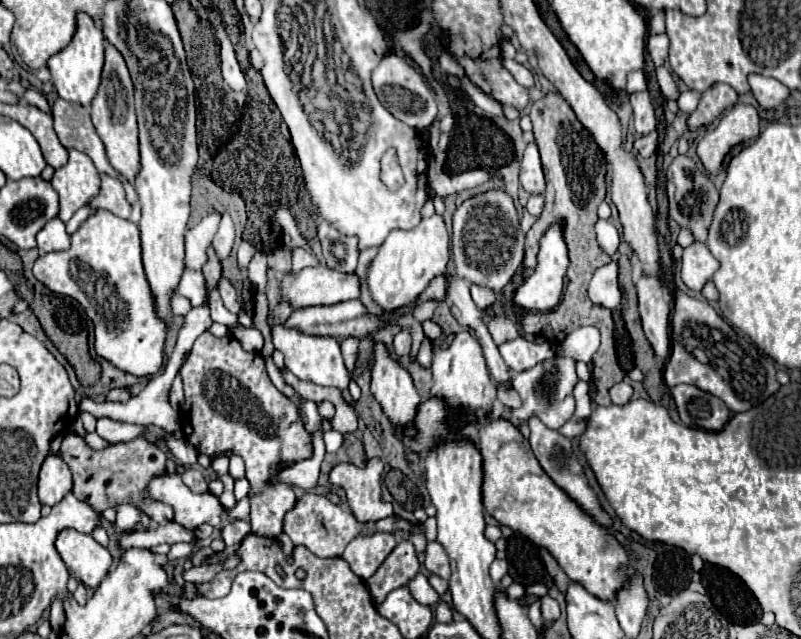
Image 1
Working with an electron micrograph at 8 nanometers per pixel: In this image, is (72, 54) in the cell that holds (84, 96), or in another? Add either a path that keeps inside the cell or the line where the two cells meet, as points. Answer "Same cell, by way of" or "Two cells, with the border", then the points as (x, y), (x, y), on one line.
Same cell, by way of (75, 75)

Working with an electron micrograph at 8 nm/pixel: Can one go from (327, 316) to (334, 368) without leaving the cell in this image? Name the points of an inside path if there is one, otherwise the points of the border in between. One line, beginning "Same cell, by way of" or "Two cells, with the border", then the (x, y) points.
Two cells, with the border (285, 322), (287, 326), (294, 326), (296, 329), (310, 335), (330, 336), (339, 340)

